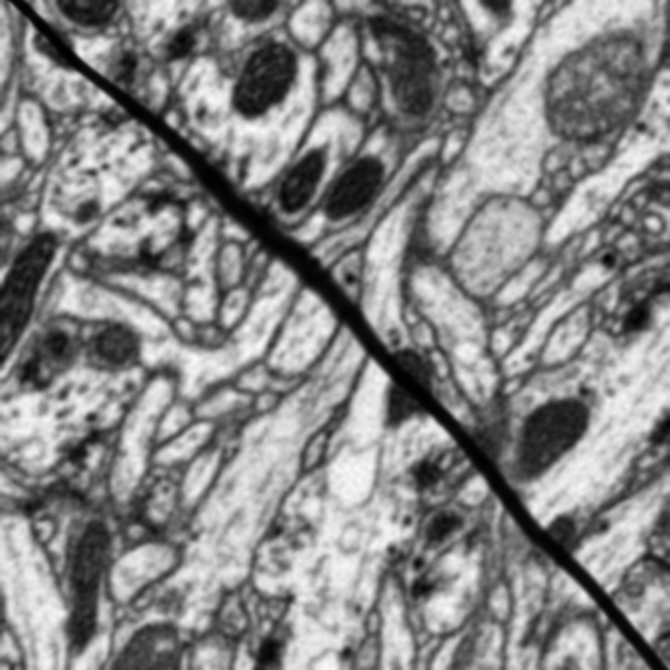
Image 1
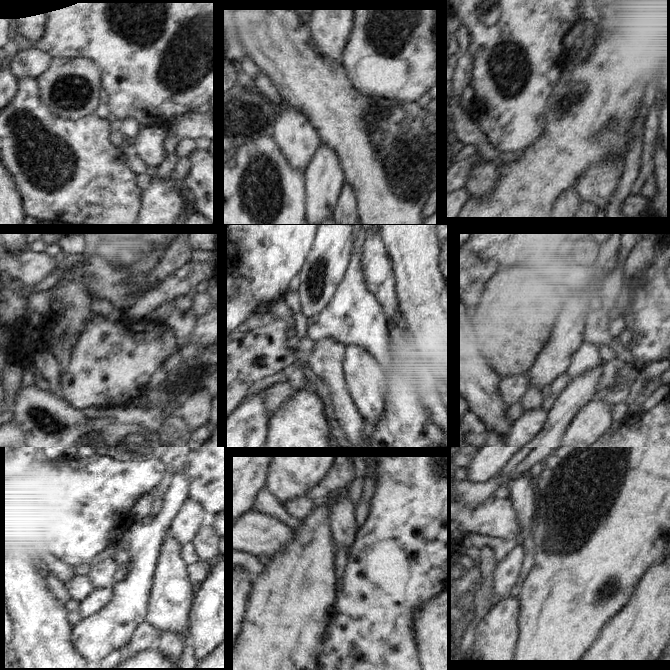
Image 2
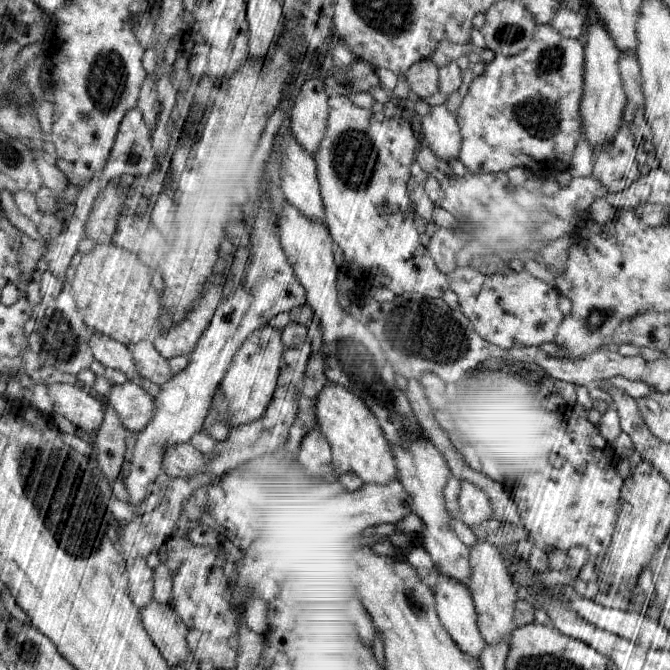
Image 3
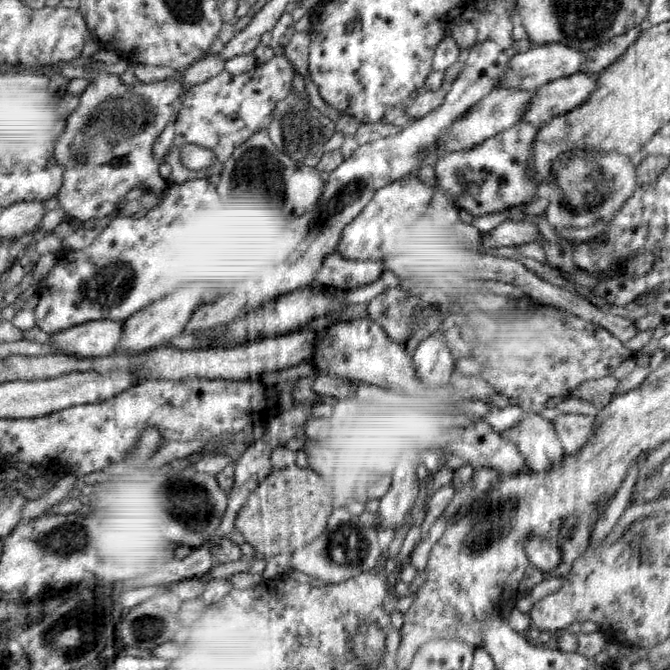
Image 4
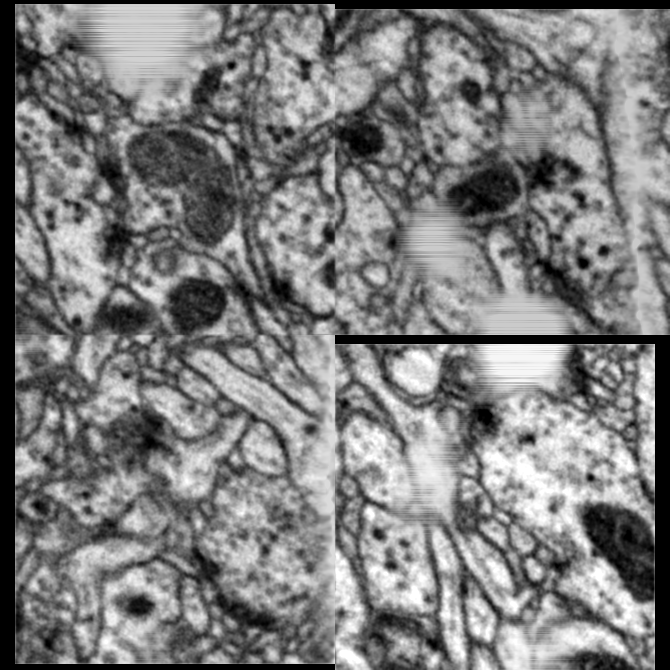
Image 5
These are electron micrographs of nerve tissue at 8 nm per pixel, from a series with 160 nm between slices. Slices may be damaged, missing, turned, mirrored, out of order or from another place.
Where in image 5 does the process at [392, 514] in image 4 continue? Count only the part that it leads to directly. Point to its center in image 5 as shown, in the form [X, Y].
[190, 419]

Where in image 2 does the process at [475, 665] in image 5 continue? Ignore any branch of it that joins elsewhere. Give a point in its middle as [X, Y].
[214, 610]

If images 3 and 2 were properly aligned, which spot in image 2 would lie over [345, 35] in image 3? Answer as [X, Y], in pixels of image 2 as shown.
[242, 80]

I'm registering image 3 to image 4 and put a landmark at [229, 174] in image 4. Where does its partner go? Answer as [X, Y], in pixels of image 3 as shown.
[448, 313]

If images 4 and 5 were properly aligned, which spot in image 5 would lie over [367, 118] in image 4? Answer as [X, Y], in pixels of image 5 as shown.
[478, 451]

